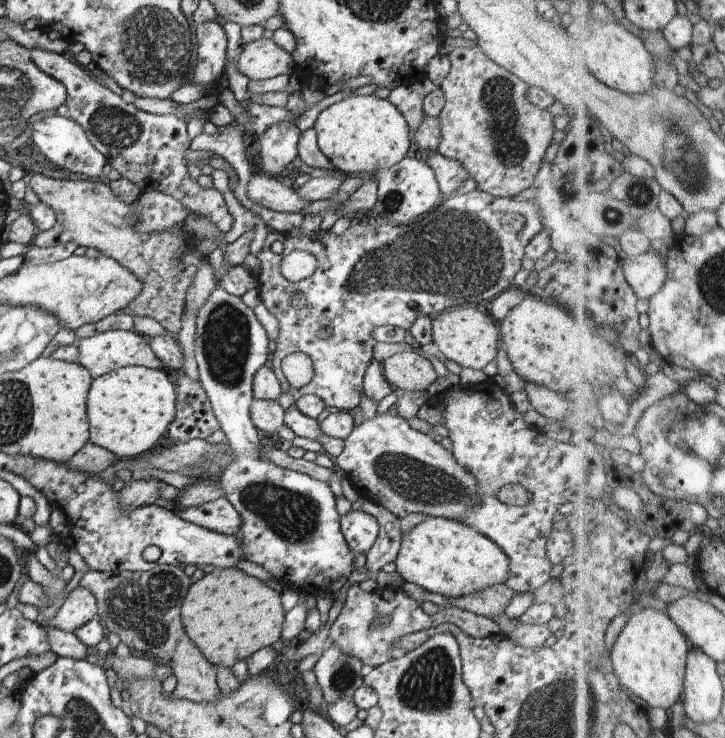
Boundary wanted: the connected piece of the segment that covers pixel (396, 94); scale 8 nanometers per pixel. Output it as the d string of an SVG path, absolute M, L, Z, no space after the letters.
M425 79L409 86L402 85L391 90L388 100L398 108L412 132L422 123L424 98L437 87L438 85L434 85L429 79Z

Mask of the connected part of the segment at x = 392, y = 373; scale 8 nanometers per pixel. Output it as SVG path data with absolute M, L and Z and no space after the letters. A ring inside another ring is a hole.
M398 352L382 364L385 380L401 392L428 390L438 377L431 362L416 352Z

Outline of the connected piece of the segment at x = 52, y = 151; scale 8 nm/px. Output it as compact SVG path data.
M54 114L52 117L31 124L31 146L42 153L48 161L56 167L70 170L76 174L86 174L92 180L99 180L103 174L103 167L107 164L106 158L92 145L84 128L73 119Z

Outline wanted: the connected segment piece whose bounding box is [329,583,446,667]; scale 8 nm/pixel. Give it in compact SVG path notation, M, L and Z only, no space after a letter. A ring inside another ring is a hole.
M352 584L344 608L330 628L329 638L332 646L343 654L358 658L364 665L378 667L392 659L391 645L401 636L432 628L444 623L445 612L426 615L421 601L407 596L401 588L387 587L373 592L364 592L359 584Z

